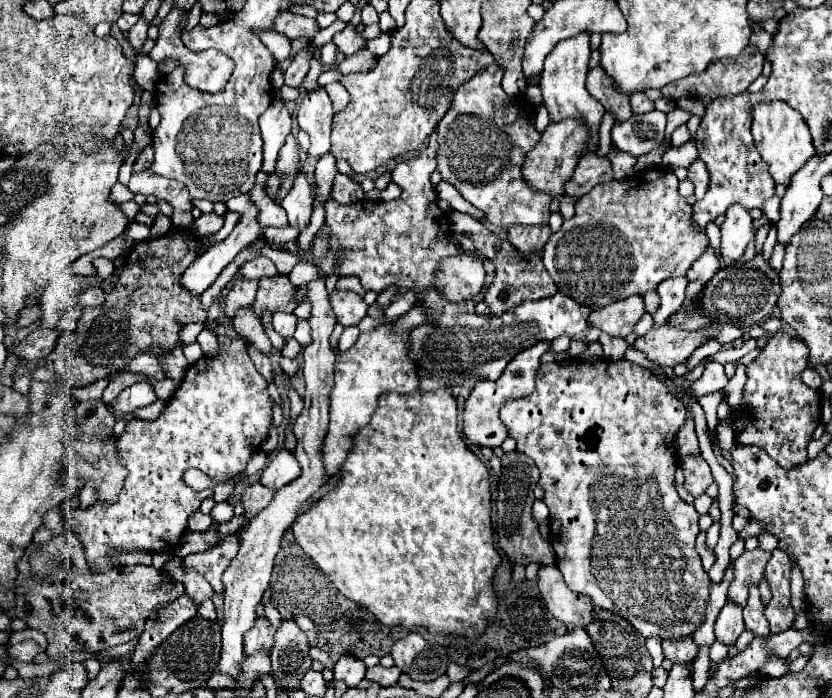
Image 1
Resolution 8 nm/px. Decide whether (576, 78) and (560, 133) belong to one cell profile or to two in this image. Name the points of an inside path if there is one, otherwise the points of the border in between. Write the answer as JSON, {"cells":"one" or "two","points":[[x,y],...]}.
{"cells":"two","points":[[550,124],[556,124],[569,118],[582,120],[588,130],[586,150],[583,154]]}

